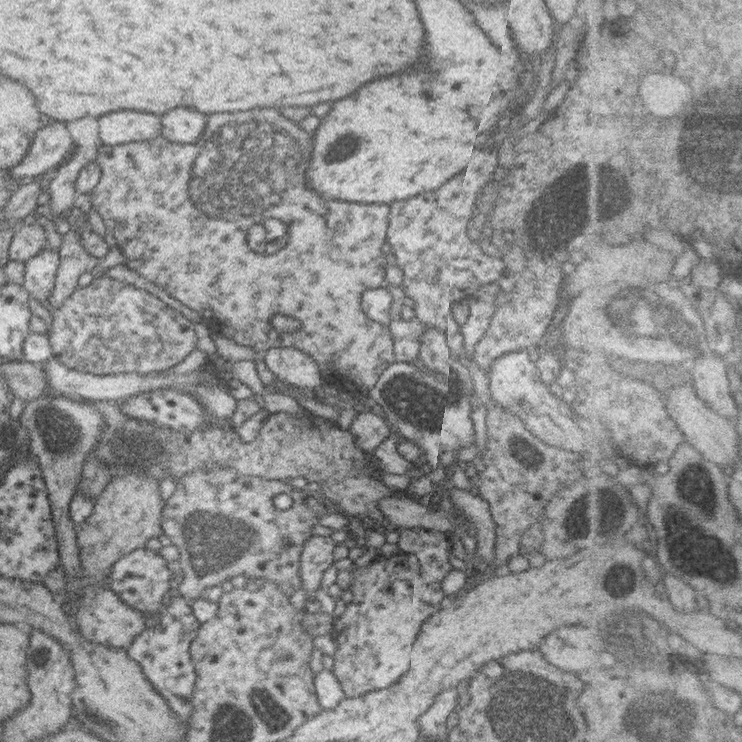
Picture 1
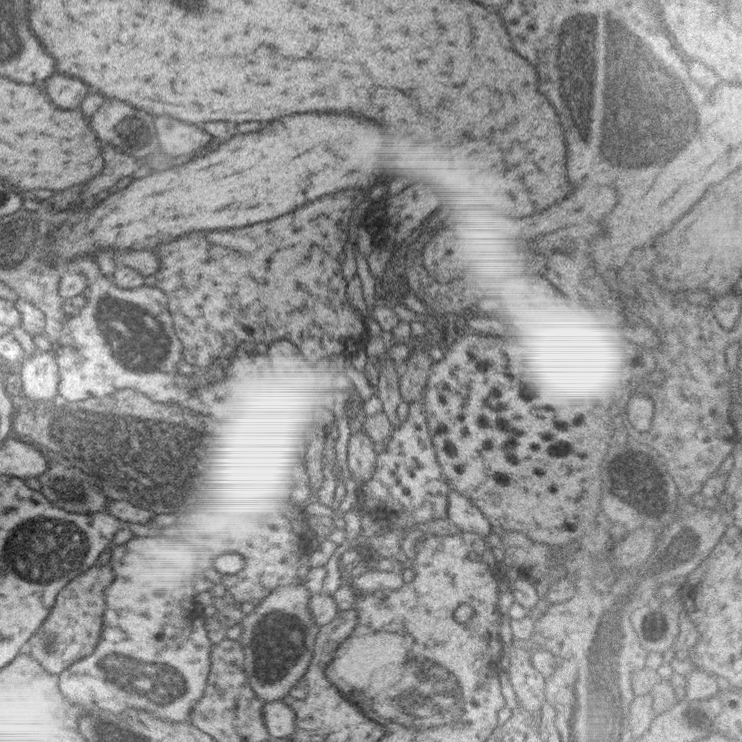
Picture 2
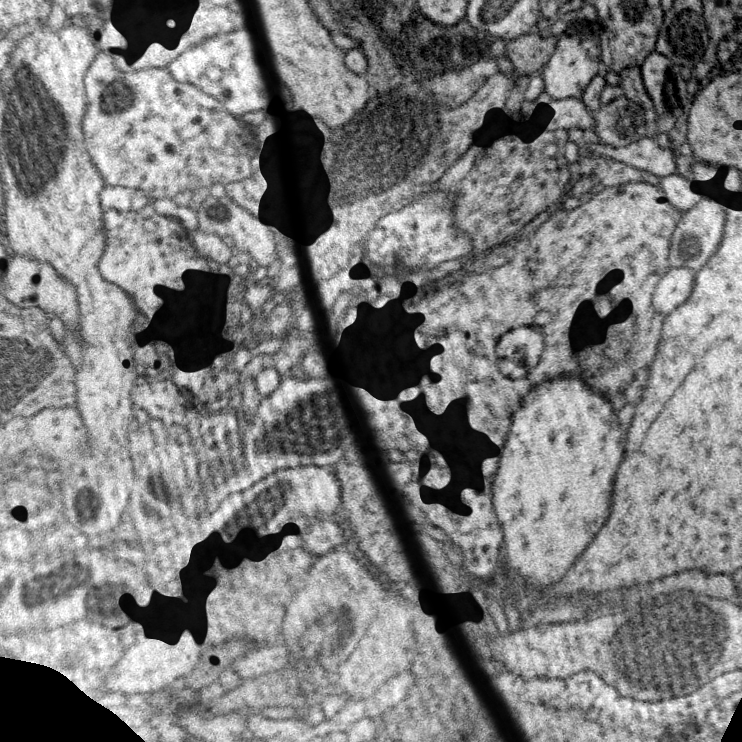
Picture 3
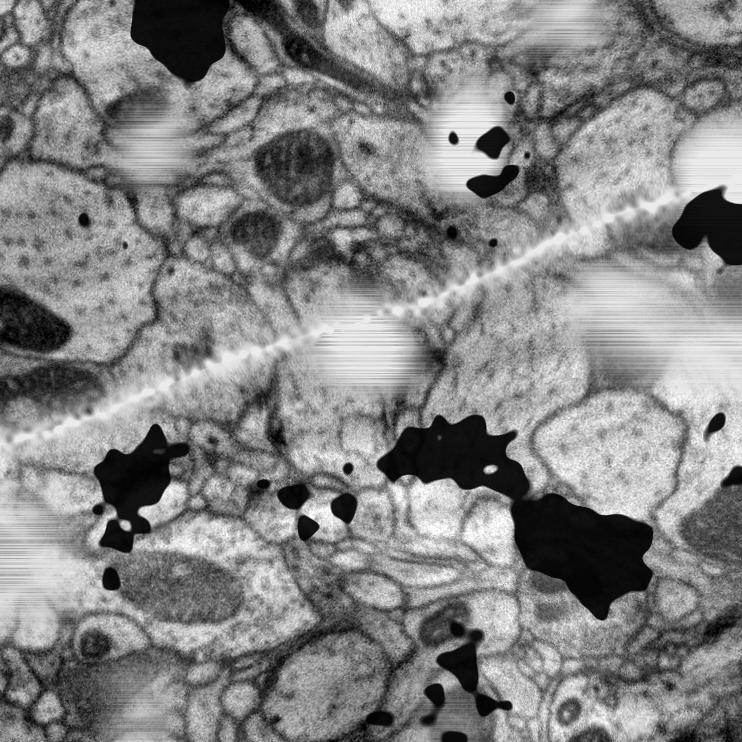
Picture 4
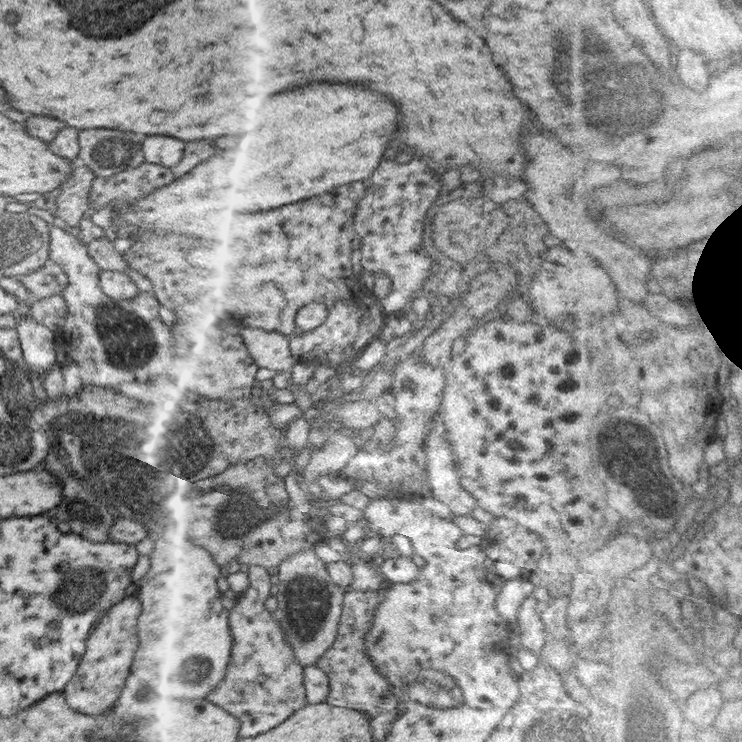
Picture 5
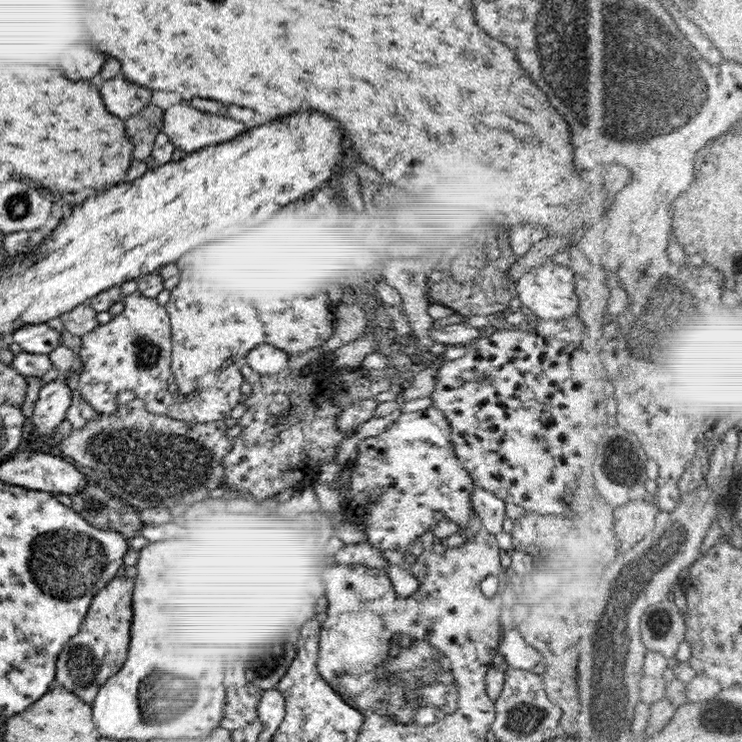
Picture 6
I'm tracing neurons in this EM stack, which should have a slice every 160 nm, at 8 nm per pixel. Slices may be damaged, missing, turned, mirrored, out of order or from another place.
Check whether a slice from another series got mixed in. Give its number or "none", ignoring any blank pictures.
4

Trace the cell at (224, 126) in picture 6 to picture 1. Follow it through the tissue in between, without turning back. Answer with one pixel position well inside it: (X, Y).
(182, 125)

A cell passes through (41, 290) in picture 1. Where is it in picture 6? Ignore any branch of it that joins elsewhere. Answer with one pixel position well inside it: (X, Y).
(54, 398)

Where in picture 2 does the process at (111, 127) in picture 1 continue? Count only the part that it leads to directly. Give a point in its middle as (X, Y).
(131, 131)

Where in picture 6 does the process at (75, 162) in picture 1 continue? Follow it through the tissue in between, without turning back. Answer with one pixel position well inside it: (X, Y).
(134, 349)

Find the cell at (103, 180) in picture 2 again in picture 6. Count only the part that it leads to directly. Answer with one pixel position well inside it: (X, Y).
(142, 132)

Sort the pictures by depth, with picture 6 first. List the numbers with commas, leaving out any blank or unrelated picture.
6, 2, 5, 3, 1

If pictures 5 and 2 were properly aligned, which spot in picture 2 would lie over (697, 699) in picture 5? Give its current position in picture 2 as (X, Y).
(642, 693)

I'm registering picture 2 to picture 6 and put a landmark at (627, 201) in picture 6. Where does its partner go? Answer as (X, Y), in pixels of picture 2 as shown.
(617, 224)

